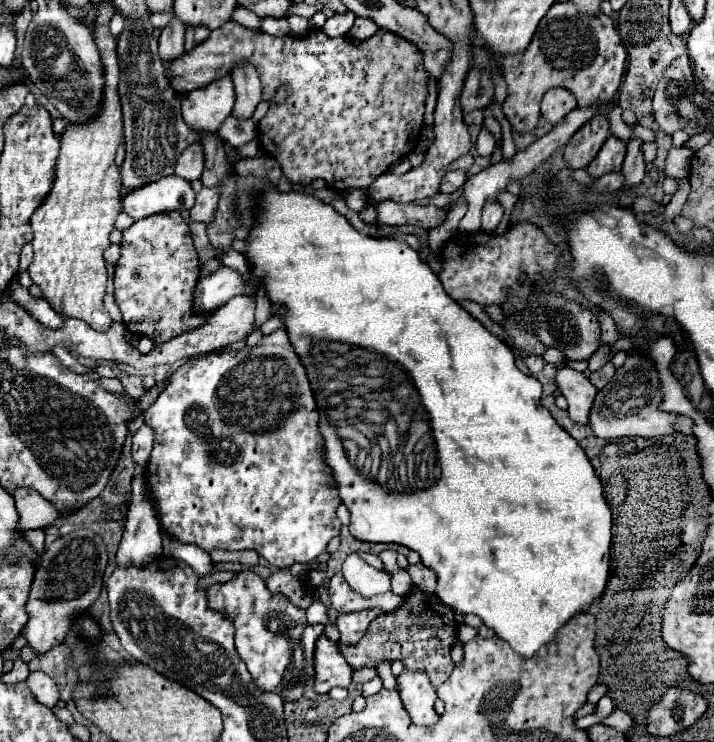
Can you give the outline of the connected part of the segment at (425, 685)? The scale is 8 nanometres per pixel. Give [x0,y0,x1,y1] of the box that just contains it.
[397,671,439,725]

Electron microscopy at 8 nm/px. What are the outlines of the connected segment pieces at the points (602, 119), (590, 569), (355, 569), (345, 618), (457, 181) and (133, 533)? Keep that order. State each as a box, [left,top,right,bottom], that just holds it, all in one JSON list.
[[563,115,609,169],[195,187,611,659],[343,553,391,597],[337,609,381,645],[441,171,467,193],[117,467,163,567]]

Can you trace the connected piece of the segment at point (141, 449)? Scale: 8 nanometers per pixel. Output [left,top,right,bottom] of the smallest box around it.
[133,423,155,465]

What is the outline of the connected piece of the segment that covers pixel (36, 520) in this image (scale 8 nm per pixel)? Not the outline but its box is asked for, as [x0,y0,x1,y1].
[13,489,59,529]

